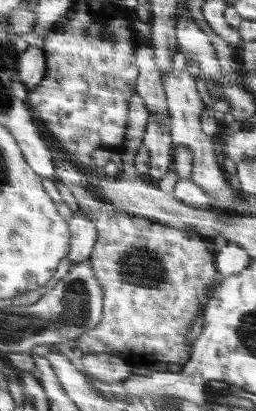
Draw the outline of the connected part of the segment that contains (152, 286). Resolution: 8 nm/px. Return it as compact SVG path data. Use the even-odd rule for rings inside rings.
M53 145L49 147L51 151L53 151L52 159L57 163L56 165L56 176L55 180L62 181L69 187L69 191L73 193L73 197L78 201L79 210L83 210L85 215L94 223L95 229L97 229L97 242L95 242L95 246L93 247L90 256L88 257L91 260L93 271L95 277L99 280L101 284L103 293L104 293L104 302L102 307L102 320L97 324L95 329L88 331L78 337L77 343L79 349L87 354L111 354L115 357L119 357L124 360L130 367L138 366L145 367L153 365L153 363L157 363L159 361L163 361L163 363L177 363L181 366L187 363L190 358L190 350L191 346L188 345L187 335L188 331L191 330L192 323L195 322L196 317L199 314L203 314L202 305L209 301L206 299L207 296L210 295L210 291L208 291L208 287L210 283L213 281L213 278L216 278L218 275L216 270L216 261L213 261L213 255L207 251L207 245L205 245L205 241L201 239L201 237L197 237L195 233L189 233L189 230L181 230L173 227L167 227L165 224L157 223L155 220L150 220L145 216L136 216L133 212L128 212L122 210L121 208L115 207L113 204L106 202L103 198L100 198L95 192L90 190L88 186L88 181L85 180L85 177L88 177L87 173L83 171L80 167L73 165L67 157L65 157L65 153L61 153L59 149L55 149Z

